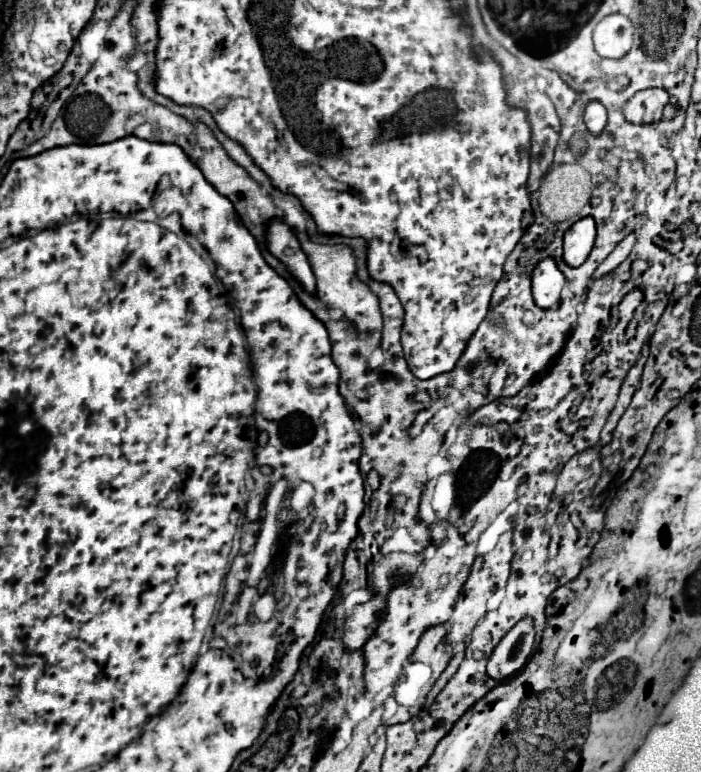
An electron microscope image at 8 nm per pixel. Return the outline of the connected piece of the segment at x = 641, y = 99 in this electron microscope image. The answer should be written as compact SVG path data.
M646 88L636 92L624 106L624 118L632 124L648 124L662 118L664 106L670 104L670 96L662 88Z

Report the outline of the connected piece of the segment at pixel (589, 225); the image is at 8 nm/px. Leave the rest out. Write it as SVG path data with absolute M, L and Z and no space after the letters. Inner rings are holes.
M586 216L586 218L580 218L578 222L574 222L564 232L564 260L570 266L580 266L588 258L588 254L594 246L594 238L596 238L594 218Z

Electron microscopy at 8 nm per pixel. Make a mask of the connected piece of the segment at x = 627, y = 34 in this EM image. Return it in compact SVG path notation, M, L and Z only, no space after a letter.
M610 14L594 28L594 48L604 58L622 58L632 46L634 26L624 14Z

